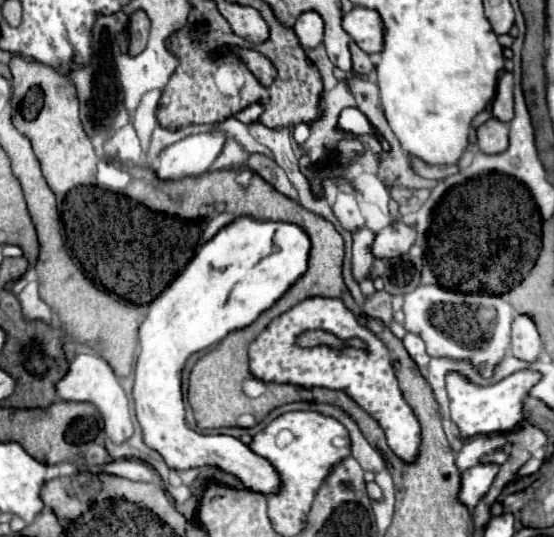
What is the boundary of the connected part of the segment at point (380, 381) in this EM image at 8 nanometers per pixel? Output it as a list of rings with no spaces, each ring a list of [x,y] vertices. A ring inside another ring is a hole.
[[[314,296],[298,302],[294,308],[274,318],[260,332],[260,336],[248,348],[248,358],[250,358],[250,374],[262,382],[294,384],[302,388],[322,386],[346,392],[362,410],[366,410],[380,424],[392,452],[406,462],[416,460],[421,442],[420,422],[402,396],[390,360],[390,352],[376,334],[366,330],[366,326],[362,326],[356,320],[356,316],[344,306],[340,298]],[[318,328],[338,338],[362,338],[368,344],[368,352],[350,346],[342,350],[334,350],[330,346],[316,346],[316,348],[296,346],[294,336]]]

